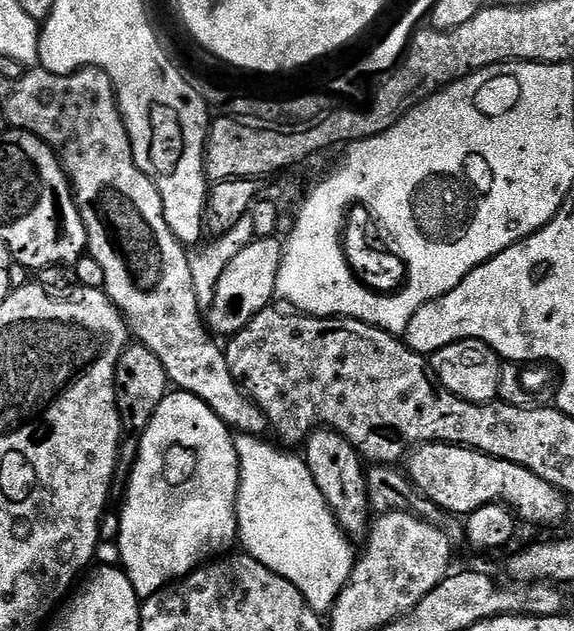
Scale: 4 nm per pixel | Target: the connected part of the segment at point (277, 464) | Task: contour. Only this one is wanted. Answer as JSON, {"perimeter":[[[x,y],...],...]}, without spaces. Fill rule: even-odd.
{"perimeter":[[[241,435],[236,443],[241,464],[237,496],[240,548],[245,548],[242,550],[263,567],[290,581],[318,615],[328,614],[355,564],[350,538],[338,525],[300,456],[292,457],[292,452],[276,444],[268,445],[261,437]]]}

